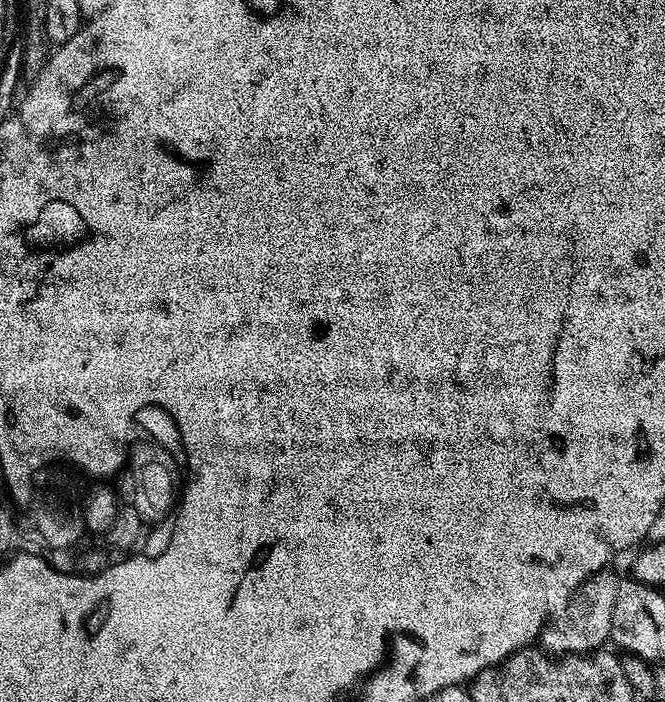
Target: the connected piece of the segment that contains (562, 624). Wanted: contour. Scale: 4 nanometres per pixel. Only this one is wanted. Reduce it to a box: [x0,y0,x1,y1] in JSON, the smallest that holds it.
[543,570,620,654]

